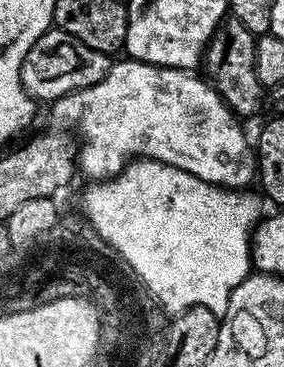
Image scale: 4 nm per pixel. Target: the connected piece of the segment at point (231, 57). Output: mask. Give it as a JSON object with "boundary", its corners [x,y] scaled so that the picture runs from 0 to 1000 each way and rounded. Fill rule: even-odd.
{"boundary":[[[806,46],[746,90],[732,128],[718,134],[711,191],[722,191],[729,221],[845,327],[894,319],[937,289],[937,240],[908,218],[901,193],[901,109],[905,95],[866,87],[863,71]]]}

